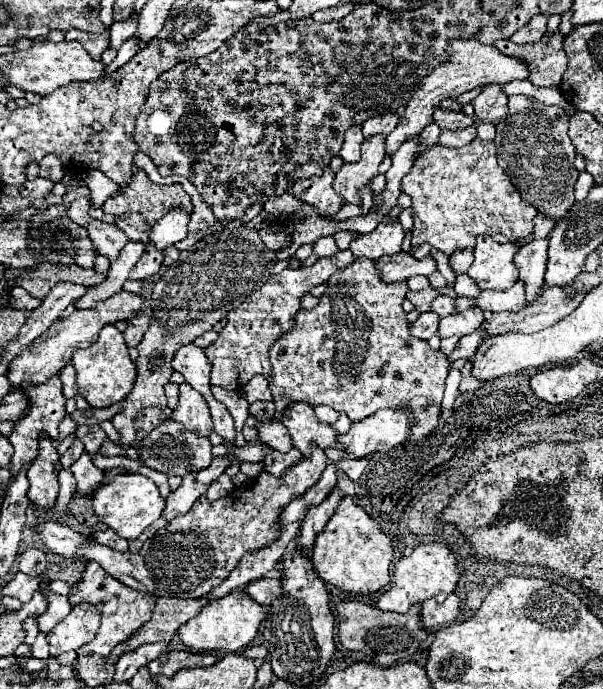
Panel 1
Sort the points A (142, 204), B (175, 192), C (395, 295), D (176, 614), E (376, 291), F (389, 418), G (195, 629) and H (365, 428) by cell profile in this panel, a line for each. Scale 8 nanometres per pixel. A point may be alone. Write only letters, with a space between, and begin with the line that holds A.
A B
C E
D
F H
G

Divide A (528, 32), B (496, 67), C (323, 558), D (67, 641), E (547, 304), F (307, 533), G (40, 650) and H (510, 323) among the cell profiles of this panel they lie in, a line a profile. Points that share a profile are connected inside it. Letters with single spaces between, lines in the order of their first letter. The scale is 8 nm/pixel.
A
B
C
D
E H
F
G

